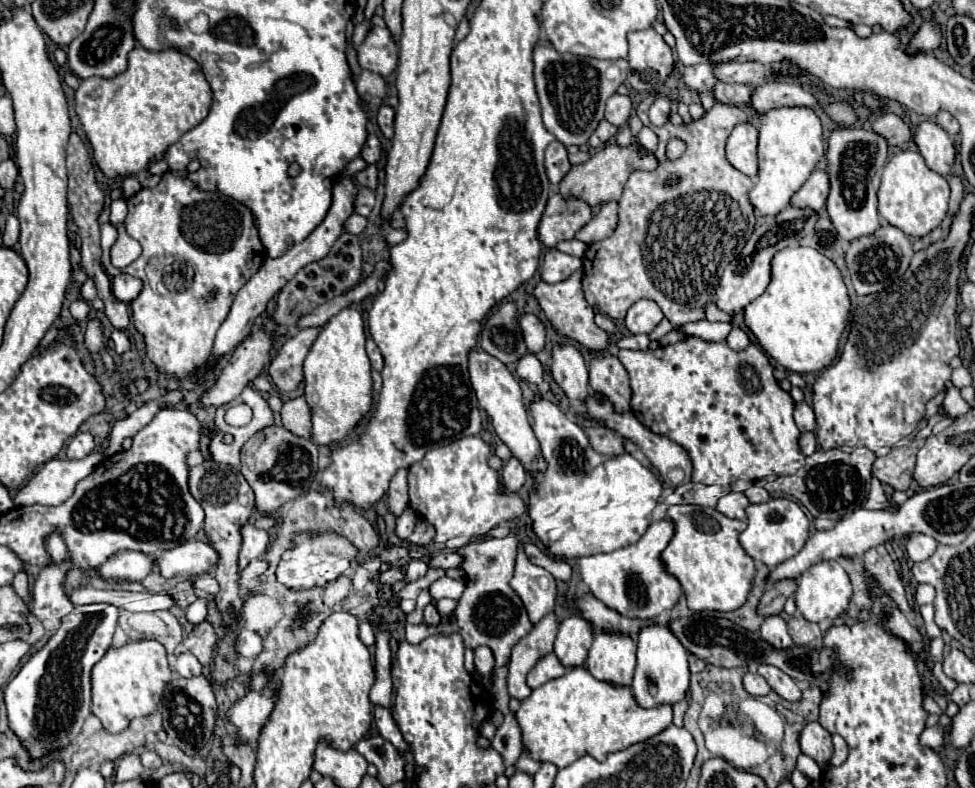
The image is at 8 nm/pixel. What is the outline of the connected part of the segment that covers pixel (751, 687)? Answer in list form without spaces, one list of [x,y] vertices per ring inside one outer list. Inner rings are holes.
[[[746,673],[744,675],[744,689],[754,697],[762,697],[762,695],[768,695],[772,691],[770,685],[766,683],[766,679],[760,677],[758,673]]]

